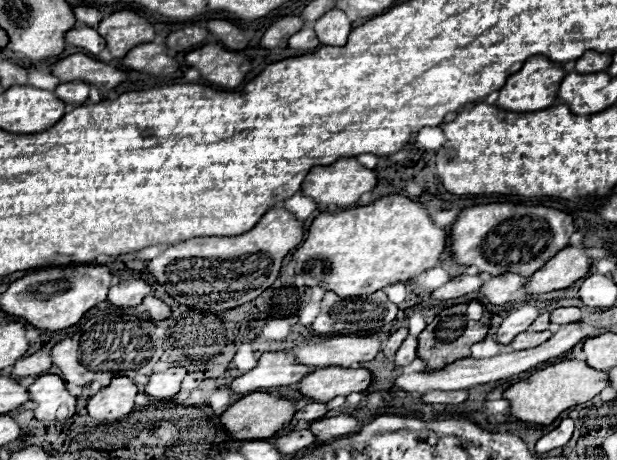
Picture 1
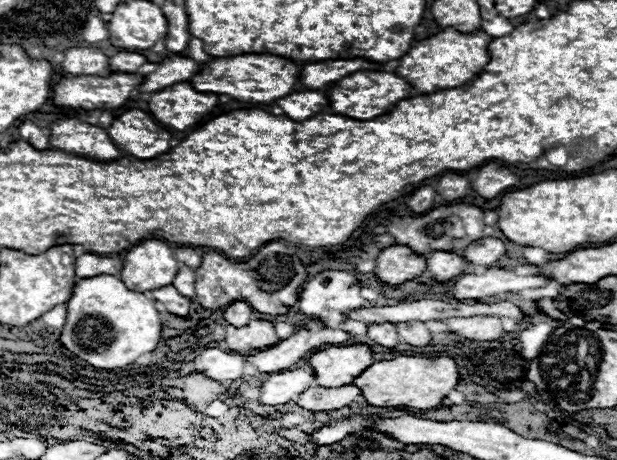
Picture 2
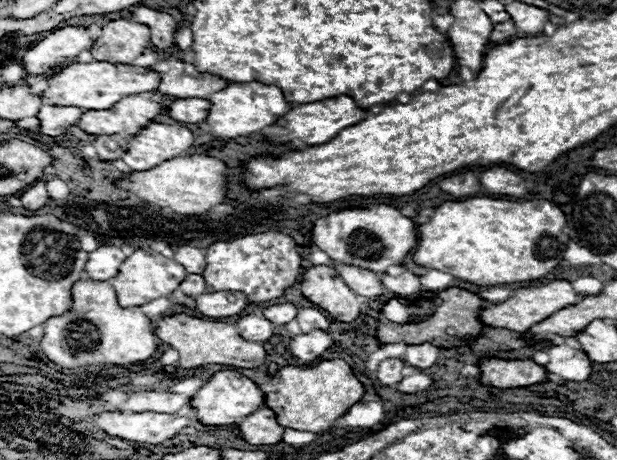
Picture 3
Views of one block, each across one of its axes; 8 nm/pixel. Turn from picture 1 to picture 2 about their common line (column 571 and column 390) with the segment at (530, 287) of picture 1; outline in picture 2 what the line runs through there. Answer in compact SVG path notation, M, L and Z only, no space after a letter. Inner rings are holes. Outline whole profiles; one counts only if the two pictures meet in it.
M390 246L380 252L376 258L376 268L374 274L378 280L390 284L390 286L400 286L406 280L418 278L424 268L426 268L426 258L416 256L410 248L406 246Z

